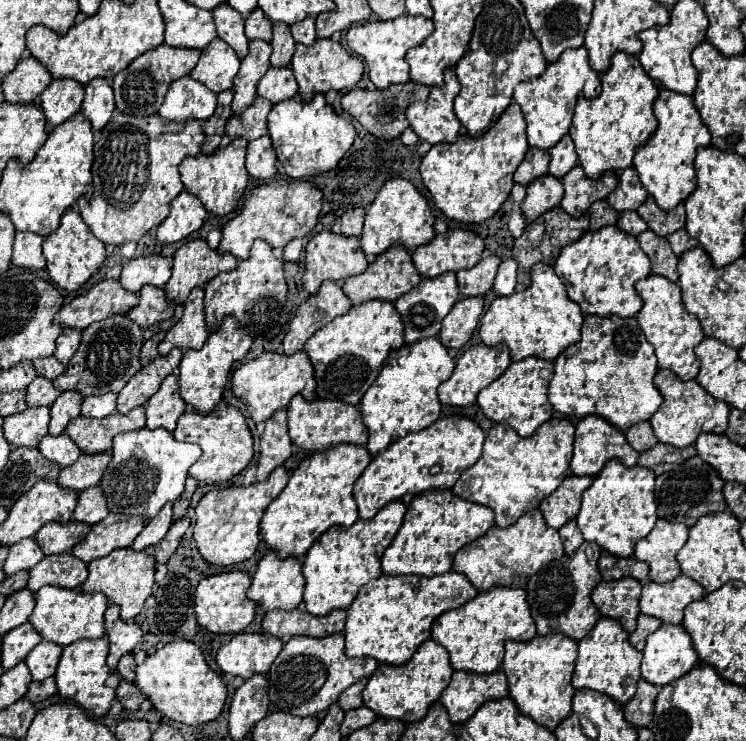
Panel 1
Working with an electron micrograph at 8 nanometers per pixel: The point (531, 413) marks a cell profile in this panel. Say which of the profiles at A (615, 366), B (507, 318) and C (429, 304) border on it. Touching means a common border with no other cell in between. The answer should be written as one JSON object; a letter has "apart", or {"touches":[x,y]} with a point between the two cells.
{"A":{"touches":[548,385]},"B":{"touches":[534,356]},"C":"apart"}

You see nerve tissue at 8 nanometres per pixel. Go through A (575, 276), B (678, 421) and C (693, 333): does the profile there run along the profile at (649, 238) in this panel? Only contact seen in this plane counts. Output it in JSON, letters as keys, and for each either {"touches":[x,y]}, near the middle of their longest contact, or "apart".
{"A":{"touches":[644,252]},"B":"apart","C":{"touches":[662,276]}}

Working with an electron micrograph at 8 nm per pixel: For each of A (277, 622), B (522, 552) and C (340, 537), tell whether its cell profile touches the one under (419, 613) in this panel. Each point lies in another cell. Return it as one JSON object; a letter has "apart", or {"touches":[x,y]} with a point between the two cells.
{"A":{"touches":[345,621]},"B":{"touches":[467,579]},"C":{"touches":[361,587]}}

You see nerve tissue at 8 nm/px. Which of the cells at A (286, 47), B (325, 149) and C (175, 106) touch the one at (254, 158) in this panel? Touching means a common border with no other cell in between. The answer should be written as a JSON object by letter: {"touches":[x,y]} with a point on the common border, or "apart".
{"A":"apart","B":{"touches":[274,150]},"C":"apart"}

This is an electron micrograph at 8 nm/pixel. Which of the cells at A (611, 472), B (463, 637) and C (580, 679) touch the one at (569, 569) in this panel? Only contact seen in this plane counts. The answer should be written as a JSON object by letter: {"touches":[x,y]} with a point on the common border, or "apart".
{"A":{"touches":[595,543]},"B":{"touches":[530,611]},"C":{"touches":[590,631]}}

